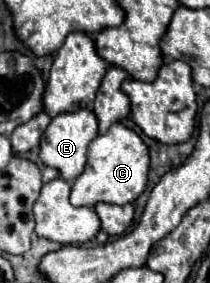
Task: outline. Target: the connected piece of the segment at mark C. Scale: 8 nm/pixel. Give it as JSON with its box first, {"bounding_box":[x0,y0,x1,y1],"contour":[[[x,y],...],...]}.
{"bounding_box":[71,123,149,207],"contour":[[[113,123],[107,133],[97,135],[91,141],[85,171],[73,181],[71,205],[93,207],[99,201],[115,205],[133,203],[147,187],[149,163],[149,149],[143,143],[143,139],[123,123]]]}

